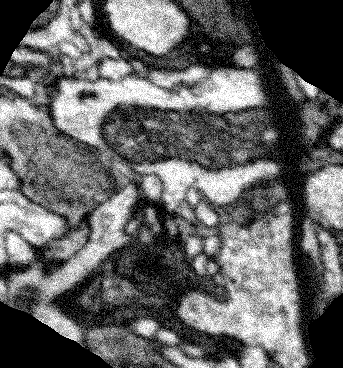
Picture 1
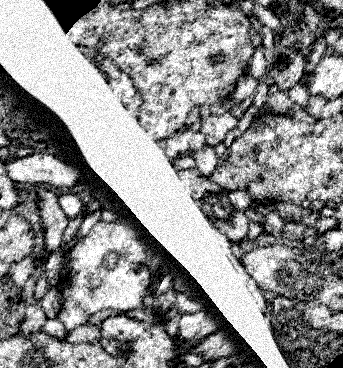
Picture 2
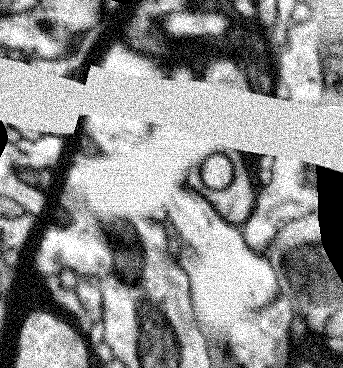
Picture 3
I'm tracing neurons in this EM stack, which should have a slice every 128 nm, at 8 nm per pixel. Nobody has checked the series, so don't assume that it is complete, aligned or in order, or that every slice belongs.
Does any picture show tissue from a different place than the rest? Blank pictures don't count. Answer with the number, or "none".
2

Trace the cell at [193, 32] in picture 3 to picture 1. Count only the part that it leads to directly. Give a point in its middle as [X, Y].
[253, 362]

